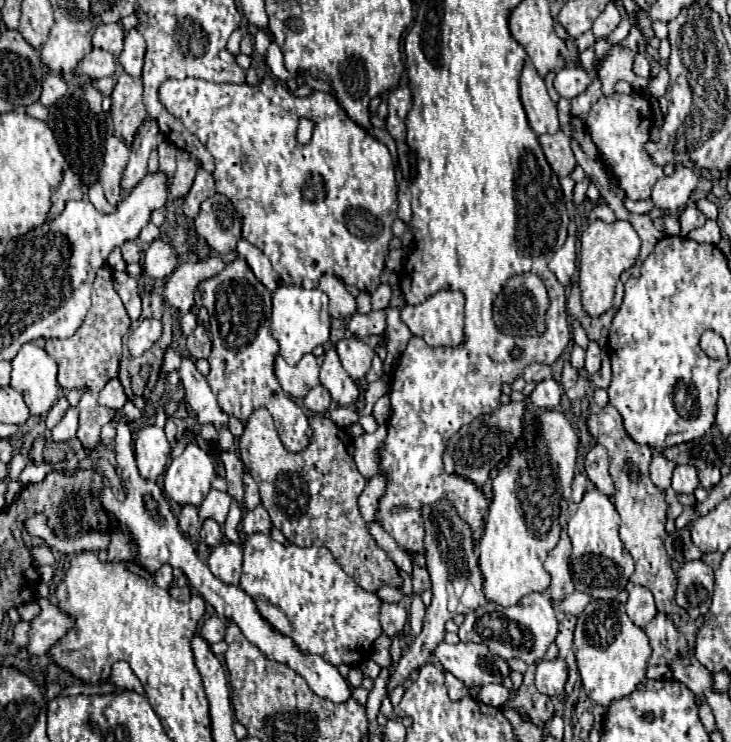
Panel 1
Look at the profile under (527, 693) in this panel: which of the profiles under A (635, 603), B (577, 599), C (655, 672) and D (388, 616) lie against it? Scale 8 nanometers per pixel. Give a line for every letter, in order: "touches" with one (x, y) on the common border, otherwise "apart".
A: apart
B: apart
C: apart
D: apart

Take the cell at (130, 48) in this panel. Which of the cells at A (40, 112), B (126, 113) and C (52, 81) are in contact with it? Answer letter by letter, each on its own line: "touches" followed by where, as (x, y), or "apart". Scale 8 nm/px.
A: apart
B: touches (130, 75)
C: apart

